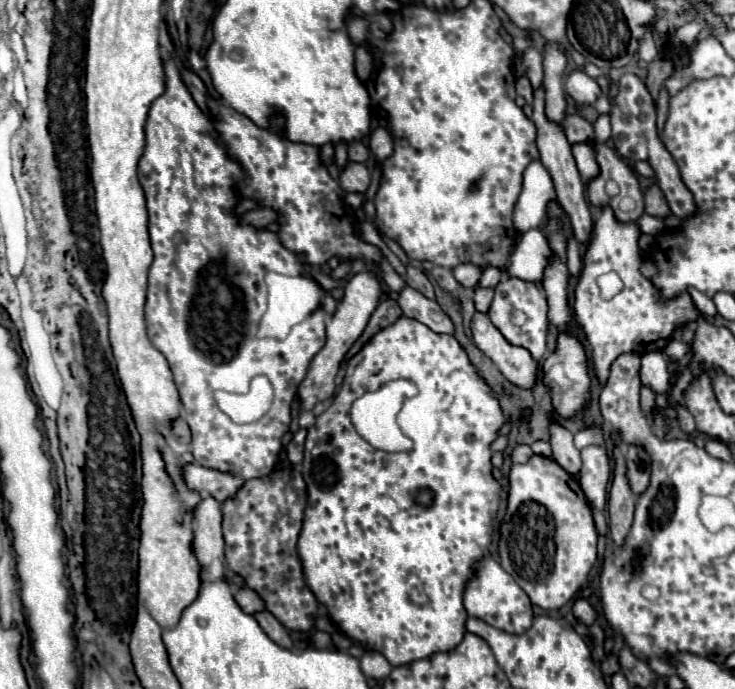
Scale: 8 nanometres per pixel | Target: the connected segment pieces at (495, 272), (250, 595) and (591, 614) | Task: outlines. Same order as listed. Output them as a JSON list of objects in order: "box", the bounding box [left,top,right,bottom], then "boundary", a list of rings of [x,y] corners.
[{"box":[479,267,503,287],"boundary":[[[485,267],[479,285],[481,287],[495,287],[503,279],[503,271],[499,267]]]},{"box":[235,587,265,615],"boundary":[[[241,587],[235,591],[235,601],[239,603],[239,607],[249,613],[249,615],[255,615],[259,611],[265,609],[265,603],[263,599],[259,599],[259,595],[255,591],[251,591],[249,587]]]},{"box":[573,599,597,627],"boundary":[[[577,599],[577,601],[575,601],[575,605],[573,605],[573,615],[575,615],[575,619],[577,619],[579,623],[583,623],[583,625],[587,625],[587,627],[597,619],[597,613],[595,613],[595,609],[589,605],[587,599]]]}]

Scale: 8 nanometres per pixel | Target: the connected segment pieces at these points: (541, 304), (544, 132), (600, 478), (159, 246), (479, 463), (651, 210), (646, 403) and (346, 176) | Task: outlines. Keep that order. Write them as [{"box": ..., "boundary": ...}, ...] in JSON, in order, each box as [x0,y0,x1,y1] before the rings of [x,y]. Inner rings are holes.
[{"box":[487,277,547,363],"boundary":[[[515,277],[503,279],[497,287],[495,287],[495,297],[493,303],[487,311],[491,323],[495,323],[495,327],[499,327],[499,331],[503,331],[503,337],[509,343],[515,343],[517,347],[523,347],[527,351],[531,351],[531,357],[539,363],[547,351],[547,301],[545,301],[545,293],[541,291],[541,287],[537,283],[529,283],[529,281],[521,281]],[[519,309],[527,315],[527,321],[523,325],[515,325],[511,321],[511,313]]]},{"box":[531,89,593,243],"boundary":[[[543,89],[535,91],[535,103],[533,103],[533,117],[531,117],[531,121],[537,127],[537,147],[539,147],[541,163],[545,165],[545,169],[549,171],[549,175],[553,179],[553,185],[555,185],[555,191],[557,191],[557,199],[563,205],[567,217],[569,217],[573,239],[579,241],[579,243],[587,243],[589,237],[591,237],[591,231],[593,231],[593,221],[591,221],[591,213],[589,213],[587,201],[585,201],[585,183],[583,183],[583,179],[581,179],[581,175],[579,175],[579,171],[575,167],[575,159],[571,155],[571,145],[565,139],[563,129],[559,125],[547,121],[547,117],[545,117]]]},{"box":[579,445,611,511],"boundary":[[[589,445],[581,449],[581,477],[579,485],[593,511],[603,511],[607,503],[607,483],[611,479],[611,467],[607,451],[599,445]]]},{"box":[139,61,325,479],"boundary":[[[173,61],[165,63],[165,93],[155,99],[149,109],[145,135],[147,145],[143,157],[139,159],[139,181],[147,199],[149,237],[153,247],[153,263],[149,269],[149,291],[145,303],[149,339],[165,355],[173,371],[175,385],[183,401],[183,417],[189,423],[193,435],[195,463],[217,471],[229,471],[243,479],[263,477],[271,473],[281,451],[281,441],[289,429],[291,403],[295,401],[297,389],[305,379],[313,357],[325,345],[325,309],[323,305],[319,305],[301,323],[301,327],[291,329],[285,341],[257,337],[257,325],[267,307],[265,275],[269,271],[285,273],[291,277],[311,275],[305,269],[305,261],[293,251],[287,251],[277,233],[269,229],[257,229],[255,225],[237,219],[235,205],[239,185],[235,182],[245,177],[245,171],[227,153],[227,147],[213,127],[213,121],[205,117],[203,111],[197,107]],[[255,375],[267,375],[273,383],[273,405],[269,413],[259,421],[249,425],[235,425],[217,409],[213,391],[219,389],[225,393],[247,393],[249,379],[253,379]]]},{"box":[297,315,505,667],"boundary":[[[405,315],[399,317],[395,323],[391,323],[391,327],[385,327],[375,337],[371,337],[361,347],[361,351],[347,361],[345,371],[347,373],[345,373],[343,385],[339,387],[331,405],[315,419],[315,425],[311,425],[307,429],[305,459],[303,459],[301,473],[307,483],[309,499],[307,499],[307,509],[305,509],[305,519],[303,519],[303,529],[299,535],[297,551],[299,551],[299,559],[303,563],[305,581],[307,581],[309,589],[313,591],[313,595],[327,607],[333,623],[347,637],[351,637],[355,643],[359,643],[363,649],[377,651],[377,653],[385,655],[385,659],[393,667],[399,667],[399,665],[407,665],[411,661],[425,659],[439,651],[451,651],[463,641],[463,635],[467,631],[465,629],[467,611],[463,607],[463,593],[465,593],[467,583],[475,575],[473,565],[487,557],[487,551],[491,545],[491,525],[493,525],[495,513],[501,503],[501,485],[495,481],[495,477],[491,473],[491,469],[493,469],[491,443],[499,437],[499,429],[505,421],[505,415],[503,415],[503,409],[499,407],[499,399],[495,399],[495,395],[491,395],[491,387],[487,387],[487,383],[483,383],[483,379],[479,379],[479,375],[475,375],[475,367],[471,367],[471,361],[467,359],[467,353],[463,351],[463,347],[459,347],[459,341],[453,335],[433,333],[423,323],[409,319]],[[391,379],[411,379],[419,387],[419,395],[415,399],[423,399],[423,407],[411,405],[411,439],[415,439],[415,447],[411,451],[403,451],[403,453],[387,453],[387,451],[377,453],[377,449],[355,431],[355,427],[349,419],[349,407],[359,395],[363,395],[365,391],[373,391]],[[421,489],[433,491],[433,503],[429,507],[421,507],[415,501],[415,497]]]},{"box":[645,185,671,219],"boundary":[[[653,185],[647,193],[645,193],[645,213],[665,219],[671,215],[671,209],[667,207],[667,199],[665,195],[659,191],[657,185]]]},{"box":[641,387,655,421],"boundary":[[[641,387],[641,409],[645,413],[645,417],[651,421],[651,411],[655,407],[655,393],[649,387]]]},{"box":[341,163,369,193],"boundary":[[[347,163],[347,167],[341,173],[341,187],[351,193],[365,193],[369,181],[369,169],[361,163]]]}]

